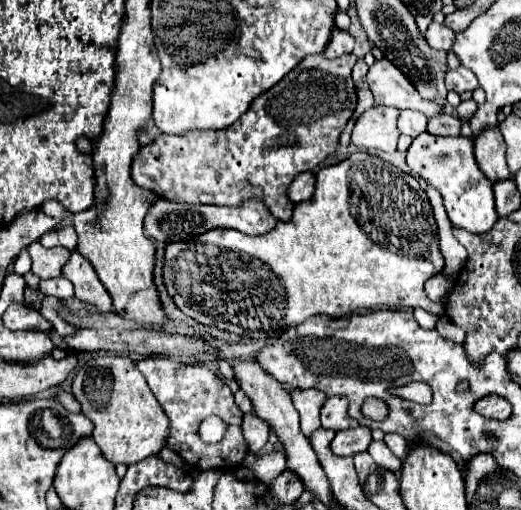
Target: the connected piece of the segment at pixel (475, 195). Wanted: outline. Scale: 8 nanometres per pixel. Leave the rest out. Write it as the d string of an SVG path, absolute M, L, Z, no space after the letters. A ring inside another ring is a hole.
M429 132L419 134L405 156L405 162L411 170L411 176L423 178L429 186L441 192L445 212L453 226L465 228L473 234L489 232L497 220L495 200L493 200L493 186L491 182L479 172L473 138L467 136L433 136Z

